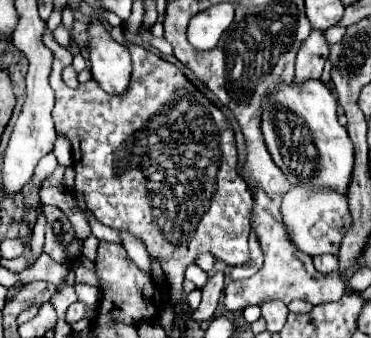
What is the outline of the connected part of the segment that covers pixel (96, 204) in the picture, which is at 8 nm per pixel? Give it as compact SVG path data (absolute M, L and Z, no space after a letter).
M50 29L44 31L42 41L54 53L50 85L56 93L56 105L52 115L56 131L64 135L72 147L72 167L76 171L74 189L84 195L86 207L100 223L116 231L128 231L144 243L148 255L154 257L164 271L176 317L186 321L190 317L190 311L182 305L182 281L186 267L192 265L202 253L212 253L230 267L242 265L250 255L248 235L254 195L236 171L236 143L232 127L222 111L214 107L176 65L164 61L152 51L128 45L134 65L132 83L128 93L114 97L102 91L92 79L88 83L80 83L76 89L70 89L60 75L72 63L71 52L54 41Z

